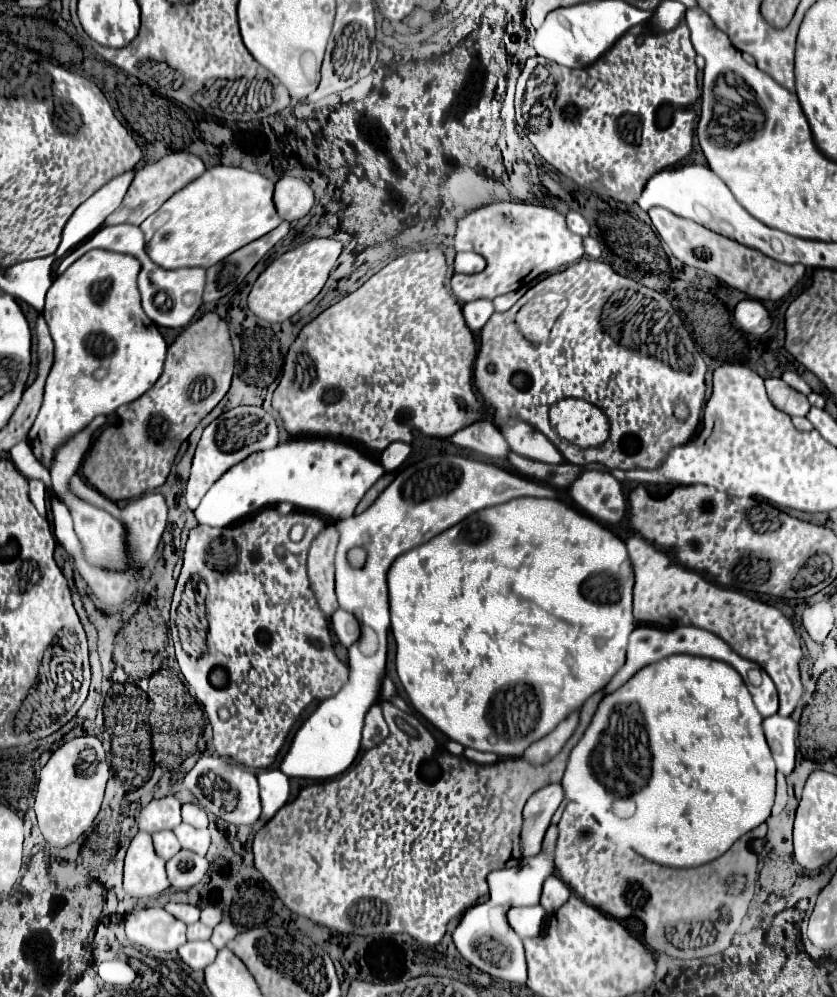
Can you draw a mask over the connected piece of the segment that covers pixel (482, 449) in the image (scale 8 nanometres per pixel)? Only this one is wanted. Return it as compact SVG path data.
M478 421L454 435L450 435L446 441L452 445L458 445L462 449L472 449L482 455L488 455L490 459L506 459L508 457L508 443L502 439L502 433L498 427L490 421Z

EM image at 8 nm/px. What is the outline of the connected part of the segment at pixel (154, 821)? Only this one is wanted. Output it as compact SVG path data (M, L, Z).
M174 795L162 797L162 799L152 799L140 813L138 827L146 833L156 833L156 831L172 831L180 823L180 801Z

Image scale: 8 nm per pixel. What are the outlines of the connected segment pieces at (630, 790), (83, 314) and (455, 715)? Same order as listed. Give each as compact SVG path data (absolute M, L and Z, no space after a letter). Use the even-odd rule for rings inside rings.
M670 655L650 667L644 667L626 685L622 685L618 691L606 695L600 701L590 727L586 729L584 737L578 741L578 745L570 753L566 773L562 777L562 787L566 793L564 801L576 801L576 803L584 805L586 809L590 809L590 813L604 827L608 827L614 837L618 837L620 841L630 845L642 857L646 857L658 865L666 865L666 867L698 867L698 865L710 863L710 861L718 859L720 855L724 855L734 845L734 841L738 841L744 833L752 831L754 827L758 827L760 823L764 823L770 817L770 809L774 803L774 785L776 785L774 775L776 775L776 765L774 765L774 759L770 755L770 749L768 749L764 733L762 733L762 715L758 715L752 695L748 693L742 677L734 671L734 667L730 667L728 663L722 663L722 661L702 659L702 657L694 657L694 655ZM642 729L648 735L648 747L646 747L646 743L642 743ZM620 797L634 799L636 813L632 815L632 819L618 819L612 815L612 809L610 809L612 801L620 799Z
M92 249L74 261L60 277L56 277L50 291L46 293L46 307L42 315L50 327L56 351L54 365L46 379L44 403L28 437L34 455L46 467L50 467L50 455L58 443L64 443L70 435L76 435L96 415L110 415L120 405L132 403L144 395L144 391L150 389L162 373L166 341L158 327L142 311L140 291L136 287L138 271L140 261L136 257Z
M520 497L508 503L472 513L458 525L446 529L424 545L400 555L390 567L390 621L392 635L396 639L396 671L402 681L411 705L422 713L434 727L446 733L450 739L478 751L490 751L498 757L518 757L534 741L548 735L570 711L576 711L584 701L600 691L608 679L624 665L628 635L634 631L632 595L622 595L622 583L618 577L622 561L628 559L626 543L612 531L602 527L588 515L564 505L558 499L534 499Z

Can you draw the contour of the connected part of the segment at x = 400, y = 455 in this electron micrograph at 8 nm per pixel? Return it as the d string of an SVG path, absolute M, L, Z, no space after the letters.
M394 441L394 443L390 443L390 445L382 451L380 463L382 463L382 467L384 467L386 471L394 471L398 465L404 463L404 459L410 455L410 451L412 451L412 447L410 447L408 443Z

